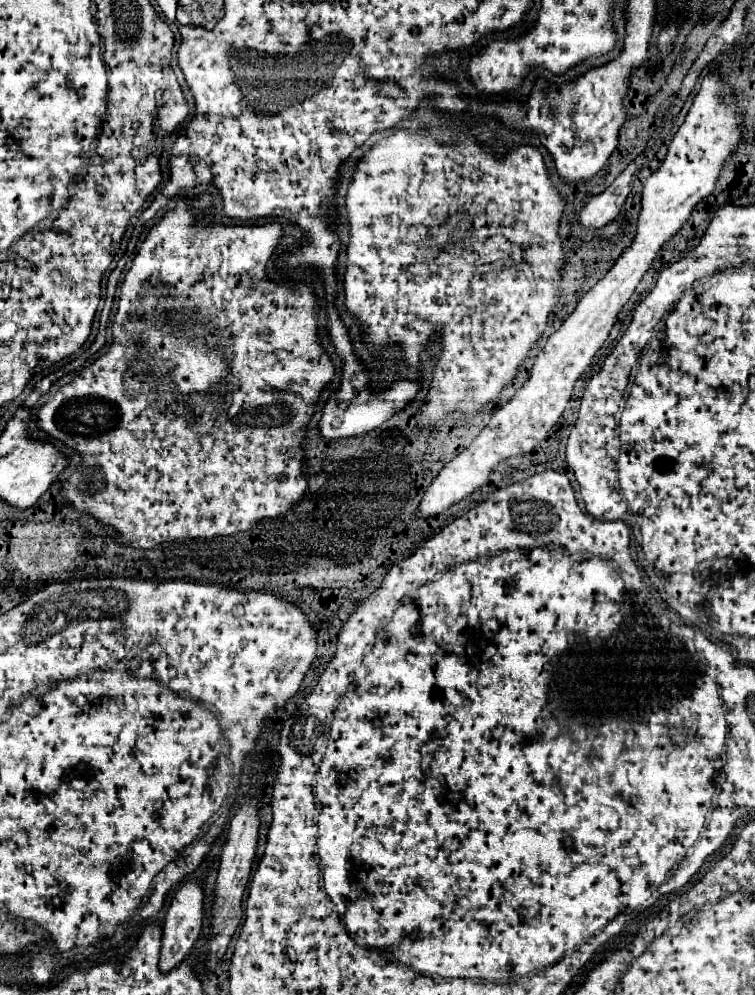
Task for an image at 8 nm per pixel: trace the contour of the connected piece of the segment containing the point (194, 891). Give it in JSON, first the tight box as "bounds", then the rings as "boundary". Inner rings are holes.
{"bounds":[160,879,204,971],"boundary":[[[192,879],[186,881],[180,889],[174,891],[172,903],[168,907],[166,919],[164,919],[164,933],[162,933],[162,953],[160,953],[160,969],[170,971],[174,969],[194,947],[200,931],[202,931],[202,919],[204,919],[204,887],[202,881]]]}

